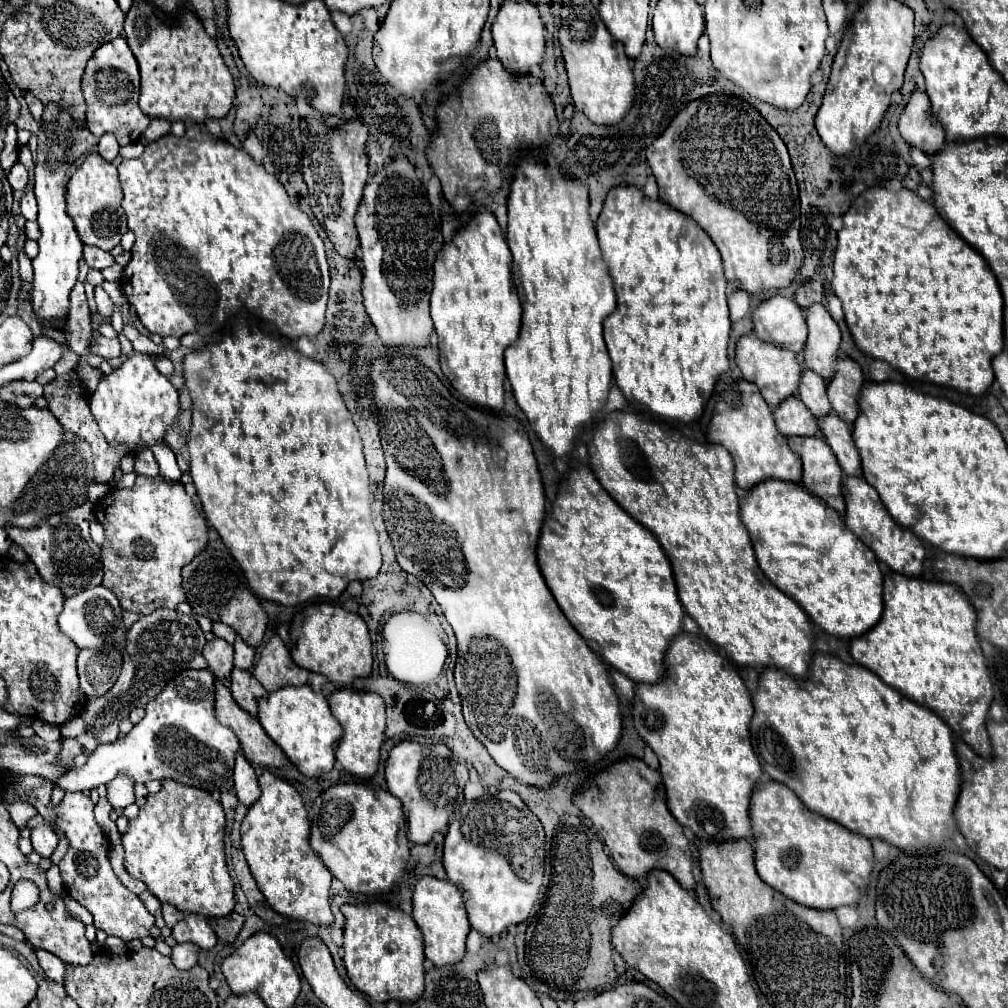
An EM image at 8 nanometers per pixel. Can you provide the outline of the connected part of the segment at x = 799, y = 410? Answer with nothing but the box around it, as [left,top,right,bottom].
[774,398,818,436]

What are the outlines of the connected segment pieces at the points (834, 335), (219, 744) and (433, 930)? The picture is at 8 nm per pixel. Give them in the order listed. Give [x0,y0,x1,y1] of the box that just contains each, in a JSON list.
[[804,304,840,380],[56,670,240,792],[412,876,470,966]]

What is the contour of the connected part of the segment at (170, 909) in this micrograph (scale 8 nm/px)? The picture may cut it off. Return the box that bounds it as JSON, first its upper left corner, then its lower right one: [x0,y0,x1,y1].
[162,904,184,928]

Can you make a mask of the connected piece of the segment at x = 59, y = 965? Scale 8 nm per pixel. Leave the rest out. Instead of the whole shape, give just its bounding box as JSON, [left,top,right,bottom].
[36,950,66,984]

